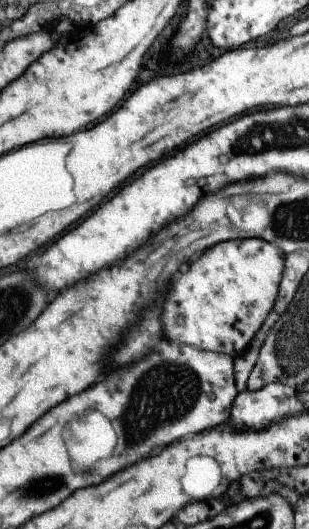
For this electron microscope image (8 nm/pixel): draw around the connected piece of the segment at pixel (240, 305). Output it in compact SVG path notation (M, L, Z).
M262 239L216 243L178 275L164 301L164 338L180 345L238 357L272 310L283 271L283 255Z

